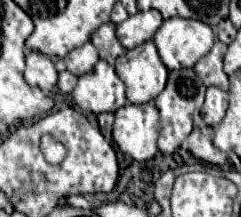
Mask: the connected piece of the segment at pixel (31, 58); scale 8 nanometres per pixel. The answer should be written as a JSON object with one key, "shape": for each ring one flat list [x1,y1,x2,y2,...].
{"shape":[[27,51,25,53,25,63,27,63,25,81,29,85,39,87,45,93,55,89,55,85,57,85,57,71,55,71,53,61,47,55,37,53,37,51]]}

